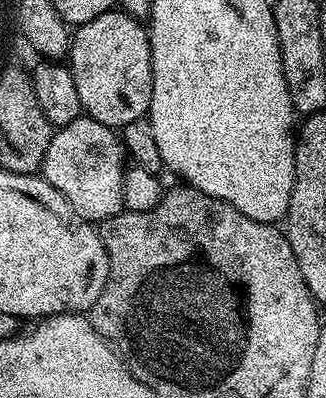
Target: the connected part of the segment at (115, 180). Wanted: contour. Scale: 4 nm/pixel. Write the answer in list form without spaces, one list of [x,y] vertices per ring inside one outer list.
[[[87,116],[59,127],[44,153],[42,176],[74,208],[93,224],[103,224],[124,210],[122,184],[126,169],[126,151],[115,129]]]

